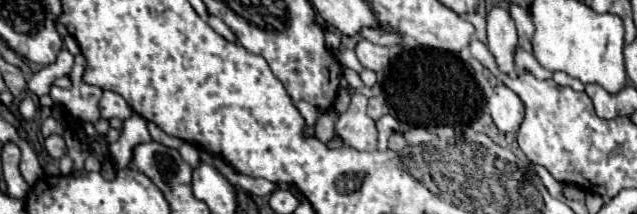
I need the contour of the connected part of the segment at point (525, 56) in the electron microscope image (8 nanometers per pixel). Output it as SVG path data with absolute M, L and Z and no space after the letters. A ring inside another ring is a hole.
M517 48L517 54L515 54L515 64L517 64L517 70L531 72L533 76L537 76L537 78L541 78L541 80L551 78L551 72L549 72L549 70L545 70L545 68L535 60L535 56L533 56L533 54L523 52L523 50L519 50L519 48Z

